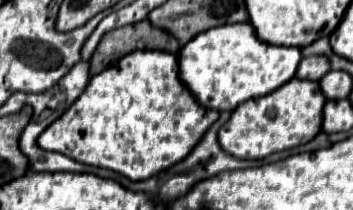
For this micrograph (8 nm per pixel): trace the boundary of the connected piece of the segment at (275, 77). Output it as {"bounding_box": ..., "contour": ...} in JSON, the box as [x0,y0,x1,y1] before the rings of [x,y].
{"bounding_box":[180,23,302,111],"contour":[[[228,23],[226,27],[214,27],[196,35],[194,41],[186,43],[180,57],[182,81],[190,87],[192,95],[206,109],[234,111],[238,105],[270,95],[284,83],[288,83],[302,61],[298,47],[278,47],[262,43],[250,23]]]}

